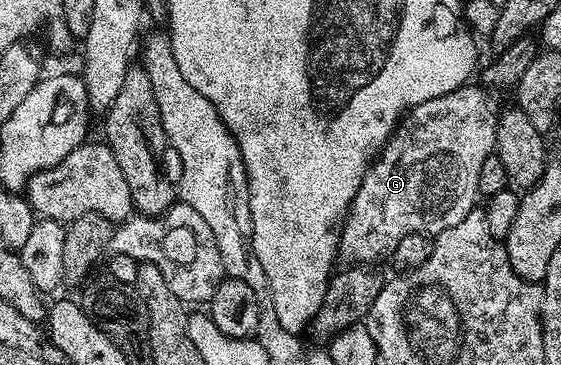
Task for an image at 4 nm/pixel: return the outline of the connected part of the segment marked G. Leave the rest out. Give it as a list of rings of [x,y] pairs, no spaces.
[[[476,83],[460,88],[426,103],[418,103],[400,118],[395,131],[384,148],[369,165],[352,205],[338,229],[338,257],[348,265],[371,266],[384,256],[395,254],[398,243],[411,233],[435,235],[462,223],[466,215],[477,208],[476,197],[481,196],[482,163],[493,156],[496,148],[497,110],[492,110],[489,90]]]

